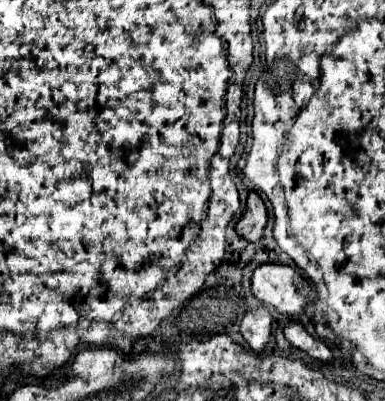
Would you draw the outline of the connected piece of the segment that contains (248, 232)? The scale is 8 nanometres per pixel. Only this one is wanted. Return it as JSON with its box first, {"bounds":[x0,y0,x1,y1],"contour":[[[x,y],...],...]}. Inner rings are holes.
{"bounds":[234,192,266,242],"contour":[[[250,192],[246,210],[244,210],[242,218],[238,220],[238,224],[234,226],[234,230],[242,238],[246,238],[250,242],[258,242],[262,238],[264,226],[266,226],[266,206],[256,192]]]}

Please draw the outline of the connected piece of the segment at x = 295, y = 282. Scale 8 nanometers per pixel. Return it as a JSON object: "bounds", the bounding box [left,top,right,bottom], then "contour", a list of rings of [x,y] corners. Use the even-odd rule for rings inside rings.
{"bounds":[250,264,310,316],"contour":[[[260,264],[254,268],[250,284],[262,304],[274,306],[280,314],[288,316],[298,316],[310,294],[306,278],[298,270],[282,264]]]}

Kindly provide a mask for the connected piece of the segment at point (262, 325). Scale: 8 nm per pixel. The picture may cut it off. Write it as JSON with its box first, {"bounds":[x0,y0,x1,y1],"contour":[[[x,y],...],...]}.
{"bounds":[240,308,272,352],"contour":[[[254,308],[254,310],[248,310],[242,318],[242,324],[240,324],[240,334],[244,336],[244,340],[250,344],[250,348],[254,352],[262,352],[264,344],[268,342],[270,338],[270,324],[272,324],[272,316],[266,308]]]}

